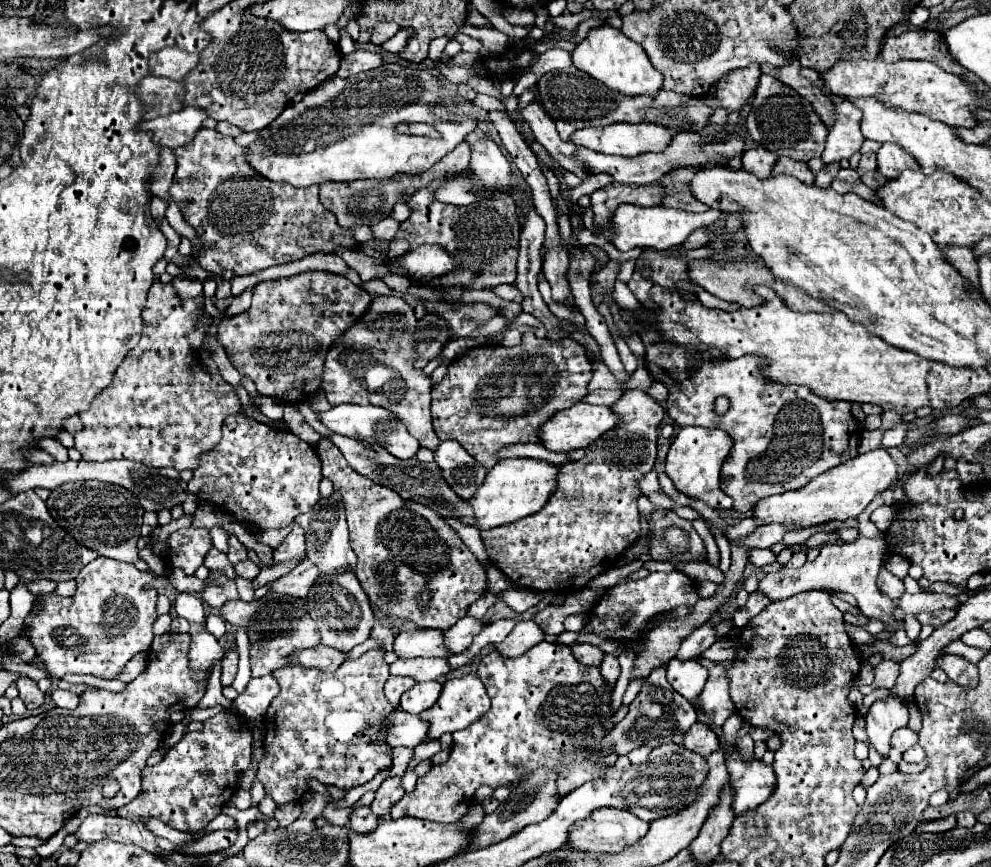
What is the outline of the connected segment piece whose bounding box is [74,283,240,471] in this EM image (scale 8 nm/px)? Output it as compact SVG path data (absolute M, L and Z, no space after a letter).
M154 283L148 291L144 317L144 331L140 343L124 357L122 365L114 373L112 383L96 395L90 409L80 413L84 431L76 433L76 449L84 461L108 461L108 459L132 459L146 463L148 467L174 467L178 471L196 469L200 457L220 441L220 425L226 415L240 413L240 399L232 385L228 385L220 373L208 373L202 367L200 355L188 343L188 333L194 331L198 319L204 313L204 295L200 299L182 301L172 285Z

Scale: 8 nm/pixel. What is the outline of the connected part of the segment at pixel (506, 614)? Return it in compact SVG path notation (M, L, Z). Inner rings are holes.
M498 597L496 603L488 609L488 613L484 615L482 623L484 623L484 625L490 625L490 623L494 623L494 621L498 621L498 619L516 619L516 613L514 613L500 597Z

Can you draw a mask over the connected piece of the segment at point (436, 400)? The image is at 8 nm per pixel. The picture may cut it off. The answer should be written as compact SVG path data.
M532 329L522 333L522 341L518 347L502 347L494 345L480 345L456 357L448 365L448 373L444 379L432 387L432 417L434 417L434 431L444 439L458 441L478 463L484 467L496 465L498 449L512 445L512 443L538 443L538 429L546 423L556 411L568 409L574 403L580 403L588 391L588 383L592 379L592 363L586 359L586 351L574 339L538 339Z

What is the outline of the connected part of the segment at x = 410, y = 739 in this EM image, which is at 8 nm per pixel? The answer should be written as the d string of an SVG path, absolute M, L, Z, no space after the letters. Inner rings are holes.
M402 709L392 711L388 715L388 729L384 731L384 743L388 747L416 747L424 741L428 733L428 723L424 723L418 715L406 713Z

